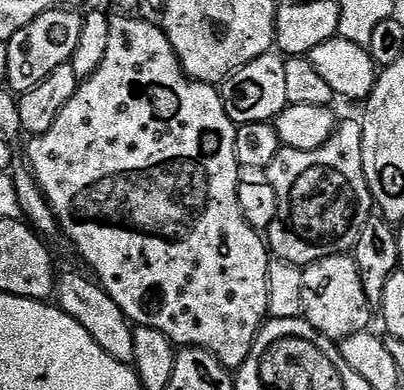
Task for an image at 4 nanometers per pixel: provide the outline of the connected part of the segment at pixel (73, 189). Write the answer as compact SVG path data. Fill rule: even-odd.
M116 16L110 24L110 44L106 47L106 56L102 64L89 78L77 85L74 96L58 112L58 120L50 124L45 134L38 134L27 139L28 158L33 177L44 193L49 207L56 214L59 229L76 245L84 262L93 270L95 281L112 297L114 304L122 308L129 322L136 326L158 328L177 347L198 346L201 350L214 355L229 372L239 370L250 356L256 334L269 317L268 312L268 264L270 251L261 231L246 224L242 208L238 208L238 188L242 181L242 167L236 159L234 140L236 123L226 116L222 108L219 89L207 82L198 82L189 78L180 67L180 57L174 52L170 40L164 35L163 25L147 22L139 16Z

